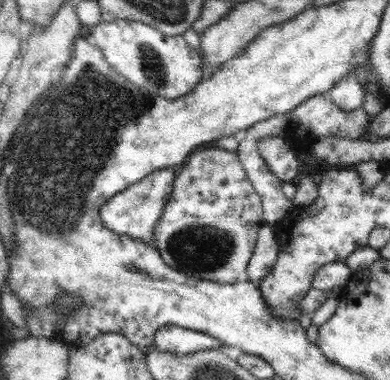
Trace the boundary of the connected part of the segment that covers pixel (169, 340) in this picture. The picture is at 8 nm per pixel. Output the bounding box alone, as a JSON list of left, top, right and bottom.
[153,324,224,355]

